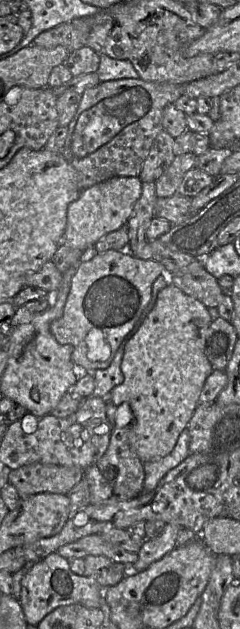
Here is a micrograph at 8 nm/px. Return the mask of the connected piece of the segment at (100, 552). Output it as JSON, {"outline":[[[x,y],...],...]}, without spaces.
{"outline":[[[99,534],[83,537],[76,542],[60,547],[56,552],[66,559],[105,556],[123,564],[134,564],[138,560],[138,553],[128,552],[115,546],[104,540]]]}

